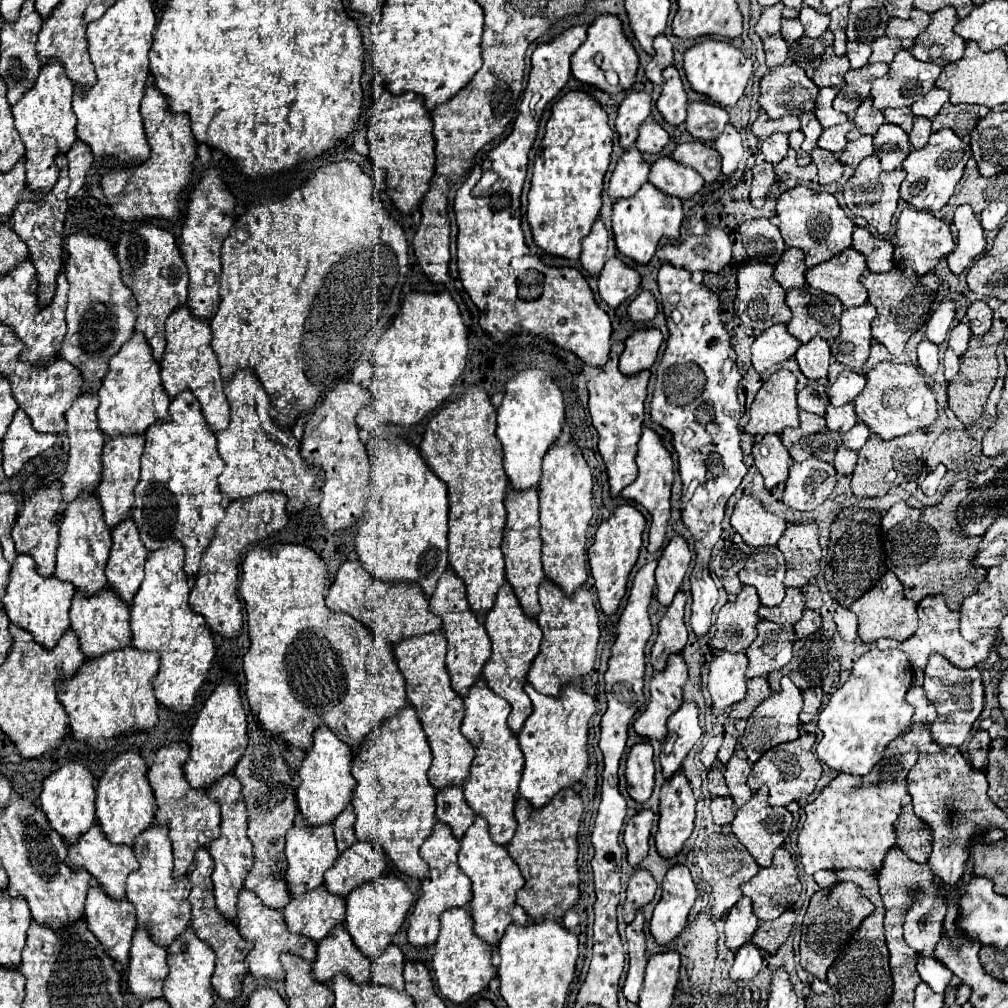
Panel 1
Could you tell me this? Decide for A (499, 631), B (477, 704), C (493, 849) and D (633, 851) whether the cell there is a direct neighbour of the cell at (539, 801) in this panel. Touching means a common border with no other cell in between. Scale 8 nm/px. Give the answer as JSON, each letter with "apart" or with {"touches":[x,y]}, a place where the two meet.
{"A":{"touches":[532,707]},"B":{"touches":[523,764]},"C":"apart","D":"apart"}

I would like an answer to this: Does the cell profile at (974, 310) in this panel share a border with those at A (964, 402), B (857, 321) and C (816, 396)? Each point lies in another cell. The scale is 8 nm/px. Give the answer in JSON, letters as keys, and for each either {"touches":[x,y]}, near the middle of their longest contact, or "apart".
{"A":{"touches":[986,332]},"B":"apart","C":"apart"}

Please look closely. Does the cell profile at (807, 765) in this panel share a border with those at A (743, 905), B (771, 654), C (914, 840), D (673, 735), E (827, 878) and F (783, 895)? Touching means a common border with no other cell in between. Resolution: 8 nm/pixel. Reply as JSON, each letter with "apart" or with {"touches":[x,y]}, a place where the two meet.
{"A":"apart","B":"apart","C":"apart","D":"apart","E":"apart","F":"apart"}

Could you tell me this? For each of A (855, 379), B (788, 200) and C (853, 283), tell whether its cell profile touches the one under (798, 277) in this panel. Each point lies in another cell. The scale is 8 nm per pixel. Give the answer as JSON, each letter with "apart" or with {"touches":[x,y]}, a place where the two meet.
{"A":"apart","B":{"touches":[803,254]},"C":{"touches":[805,277]}}

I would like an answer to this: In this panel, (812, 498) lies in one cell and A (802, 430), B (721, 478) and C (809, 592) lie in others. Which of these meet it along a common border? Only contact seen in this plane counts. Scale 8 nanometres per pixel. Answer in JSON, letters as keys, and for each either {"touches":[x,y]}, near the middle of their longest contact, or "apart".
{"A":{"touches":[812,457]},"B":"apart","C":"apart"}

